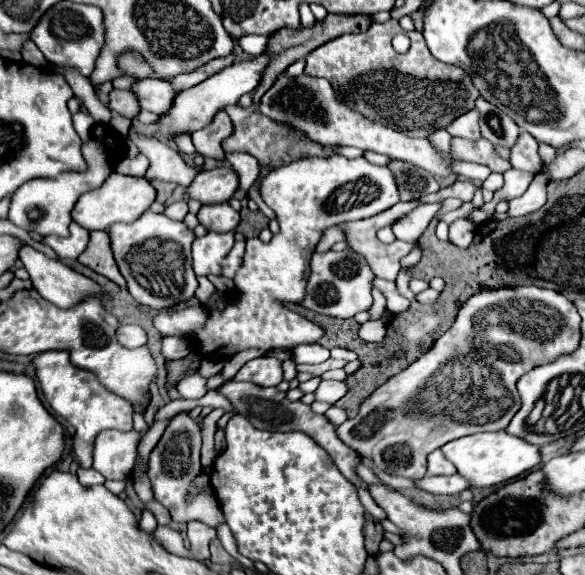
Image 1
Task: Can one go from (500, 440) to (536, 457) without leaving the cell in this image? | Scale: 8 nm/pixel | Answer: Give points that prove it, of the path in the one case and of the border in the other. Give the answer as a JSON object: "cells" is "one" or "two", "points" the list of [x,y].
{"cells":"one","points":[[518,451]]}

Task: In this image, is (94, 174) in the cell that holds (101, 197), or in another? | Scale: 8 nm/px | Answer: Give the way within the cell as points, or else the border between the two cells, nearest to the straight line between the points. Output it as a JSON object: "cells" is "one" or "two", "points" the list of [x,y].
{"cells":"two","points":[[73,221],[72,210],[78,198],[90,190],[100,188],[113,174],[114,170]]}

